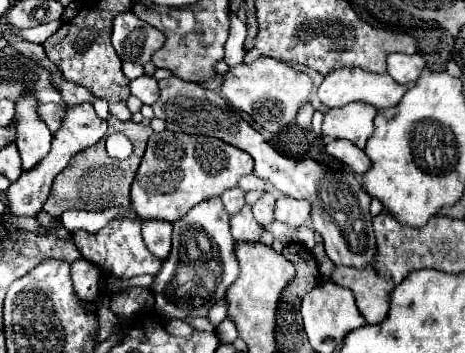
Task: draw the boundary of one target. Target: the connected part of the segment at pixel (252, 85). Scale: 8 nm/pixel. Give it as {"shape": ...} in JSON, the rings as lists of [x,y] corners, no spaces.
{"shape":[[[259,57],[253,63],[239,63],[235,67],[229,67],[229,71],[223,75],[221,95],[233,105],[235,111],[247,113],[257,127],[263,127],[275,135],[279,127],[295,123],[297,109],[303,101],[309,99],[311,87],[313,83],[309,75],[295,71],[293,67],[273,57]]]}

